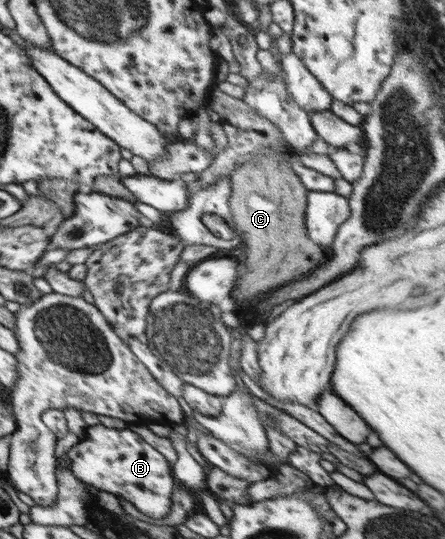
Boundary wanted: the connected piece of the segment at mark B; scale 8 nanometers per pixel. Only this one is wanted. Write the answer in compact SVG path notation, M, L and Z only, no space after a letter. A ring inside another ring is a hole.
M101 423L88 425L86 436L67 454L72 460L72 472L82 484L125 498L150 518L164 518L171 513L175 489L170 473L172 465L133 430L108 428Z

